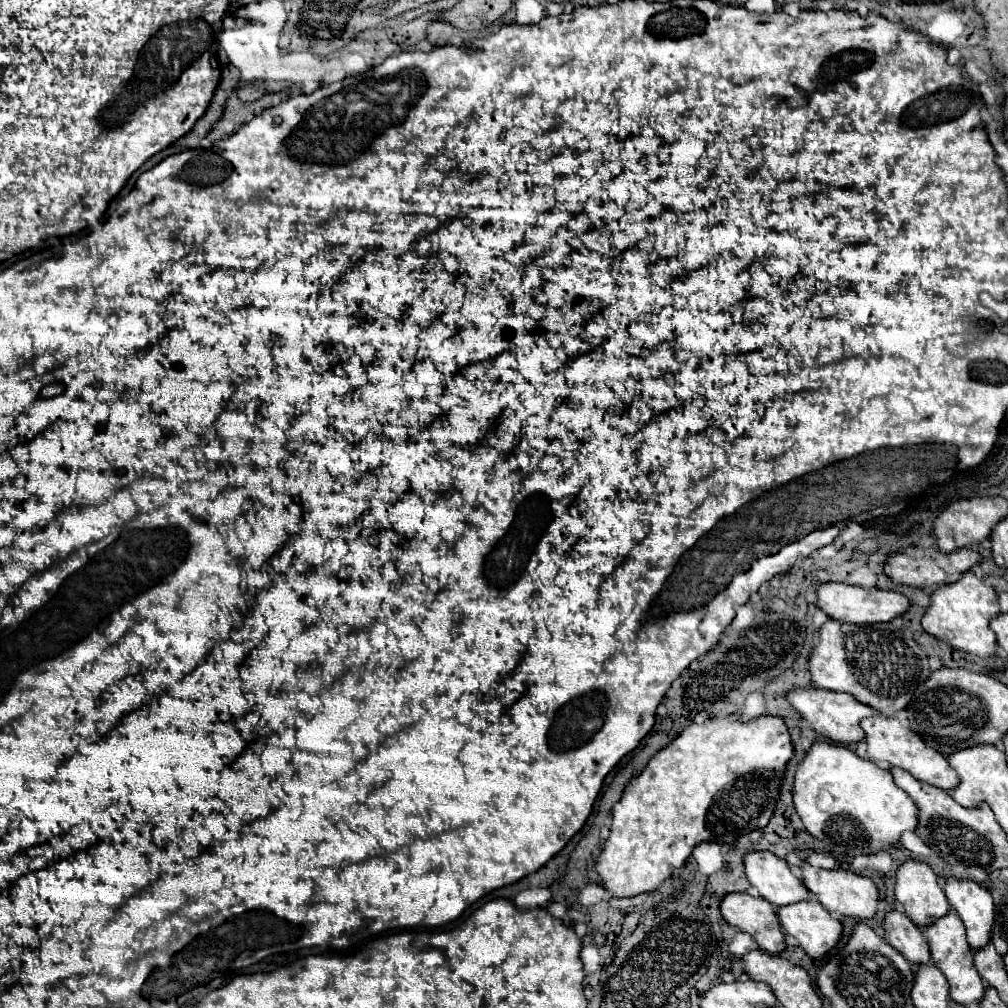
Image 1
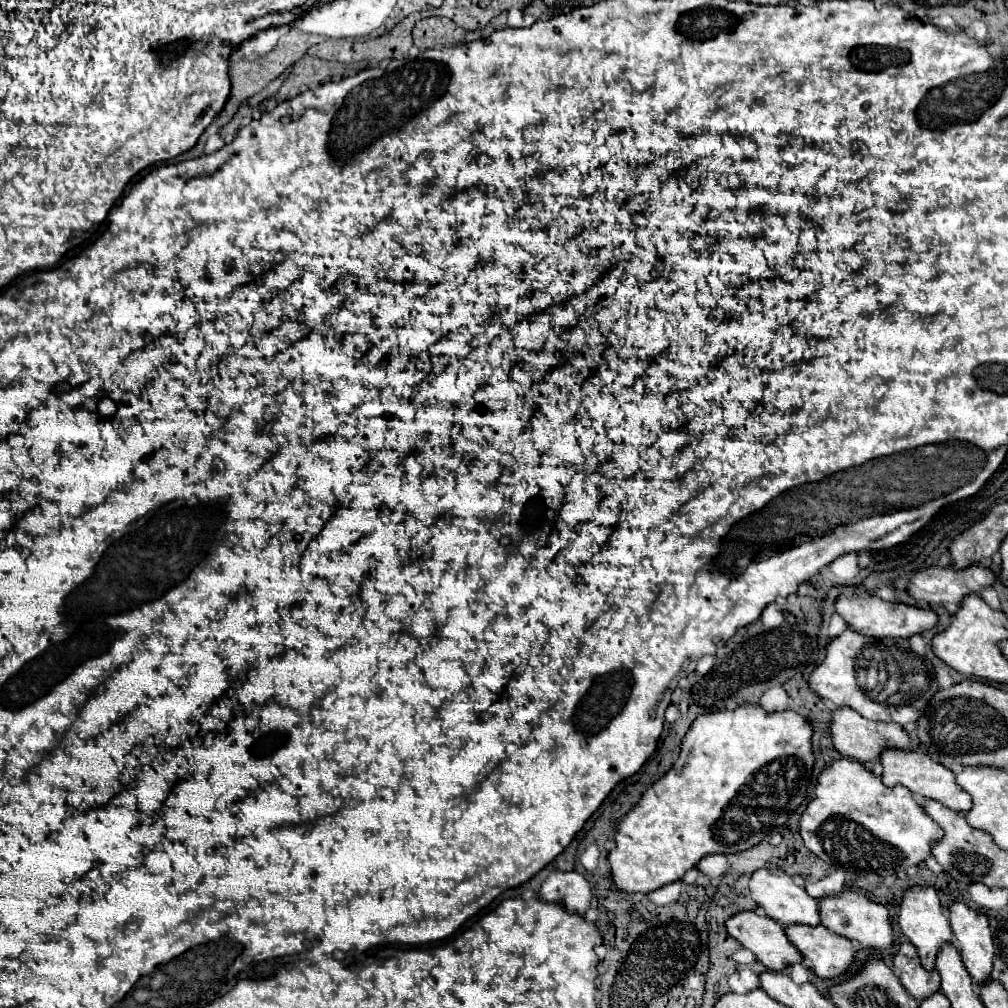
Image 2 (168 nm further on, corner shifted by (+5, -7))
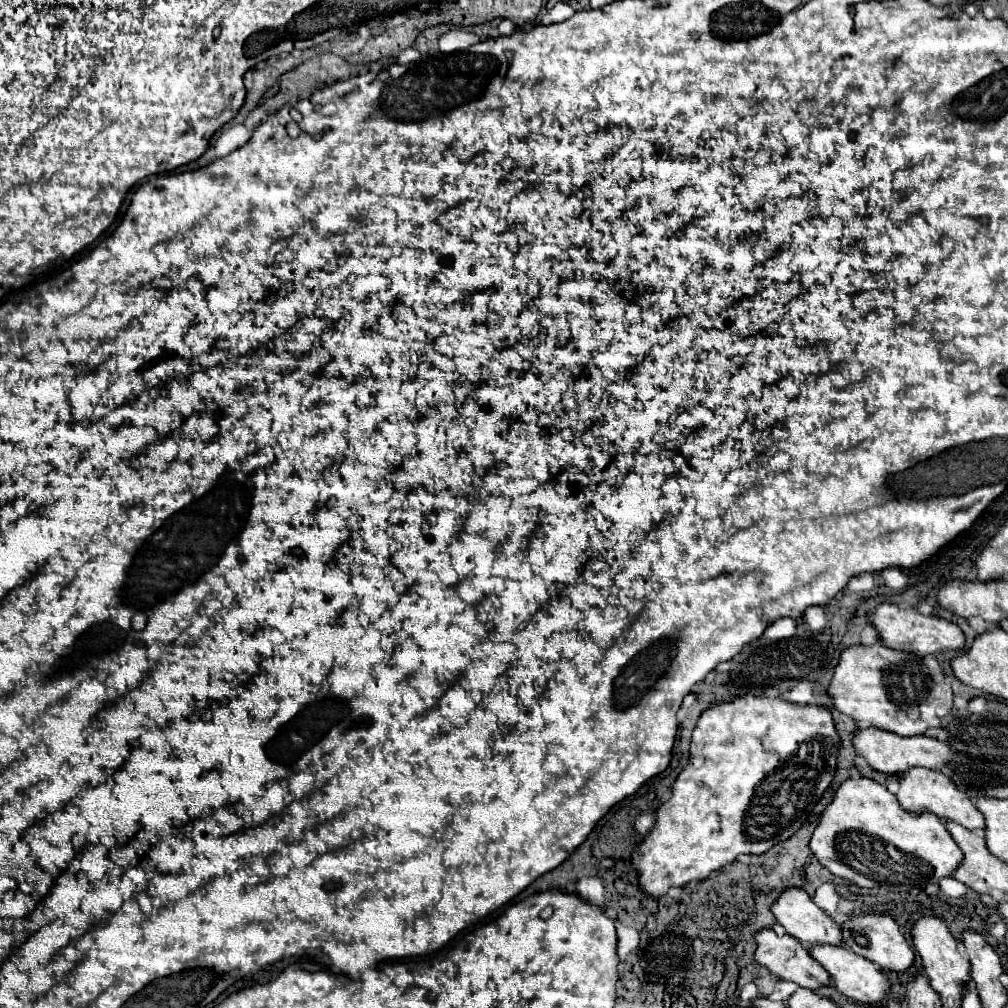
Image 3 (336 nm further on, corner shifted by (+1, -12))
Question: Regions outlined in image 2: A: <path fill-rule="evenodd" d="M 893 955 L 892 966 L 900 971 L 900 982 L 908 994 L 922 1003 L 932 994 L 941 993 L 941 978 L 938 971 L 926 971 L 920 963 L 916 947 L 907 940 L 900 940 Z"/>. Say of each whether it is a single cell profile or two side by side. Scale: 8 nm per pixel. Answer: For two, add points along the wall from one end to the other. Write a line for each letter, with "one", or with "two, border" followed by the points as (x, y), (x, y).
A: one

